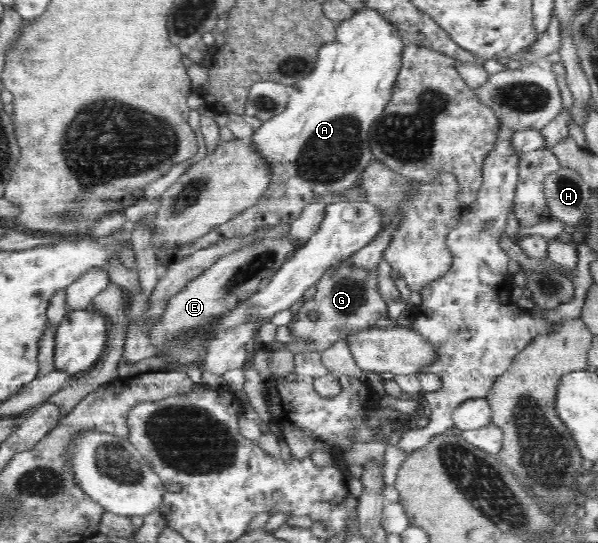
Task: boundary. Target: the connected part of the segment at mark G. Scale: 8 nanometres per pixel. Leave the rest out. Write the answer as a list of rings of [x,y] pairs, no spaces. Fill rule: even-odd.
[[[348,258],[331,265],[325,275],[315,283],[303,306],[299,308],[297,321],[288,329],[294,340],[286,345],[294,354],[325,351],[335,341],[344,340],[352,333],[374,328],[379,319],[388,317],[388,307],[384,297],[378,291],[378,273],[376,269],[361,269],[348,262]],[[316,311],[318,320],[311,322],[307,313]]]

